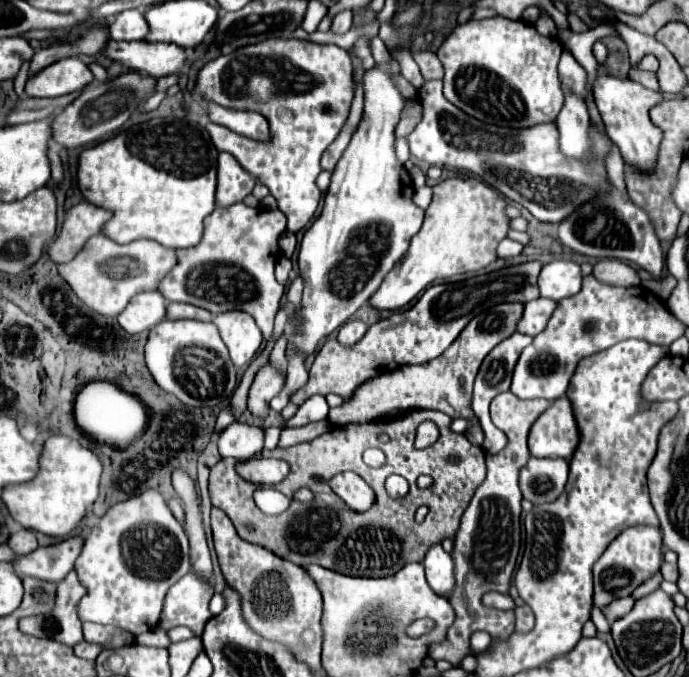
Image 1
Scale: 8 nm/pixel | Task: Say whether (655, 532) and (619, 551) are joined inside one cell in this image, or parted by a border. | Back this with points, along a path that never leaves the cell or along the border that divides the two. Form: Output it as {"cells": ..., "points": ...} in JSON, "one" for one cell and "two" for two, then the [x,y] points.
{"cells":"one","points":[[624,541]]}

